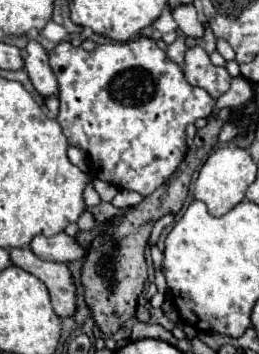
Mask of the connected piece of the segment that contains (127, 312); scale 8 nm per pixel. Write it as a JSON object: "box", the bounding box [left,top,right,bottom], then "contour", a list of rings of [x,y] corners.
{"box":[82,108,230,334],"contour":[[[224,108],[218,112],[218,116],[214,120],[208,120],[208,124],[196,132],[194,144],[192,144],[188,156],[184,158],[184,162],[178,166],[178,172],[174,172],[162,186],[158,186],[150,196],[146,196],[142,204],[132,208],[122,220],[114,220],[114,226],[110,230],[106,230],[106,234],[94,238],[92,250],[84,260],[82,284],[86,288],[84,296],[92,308],[92,316],[104,334],[114,334],[128,318],[132,318],[136,314],[138,296],[142,294],[144,284],[148,280],[144,248],[148,244],[150,230],[158,218],[166,216],[168,212],[176,214],[182,208],[182,204],[188,196],[188,186],[190,186],[194,170],[202,164],[202,160],[218,144],[218,134],[228,118],[230,118],[230,108]]]}

